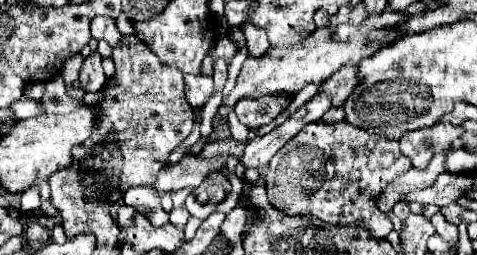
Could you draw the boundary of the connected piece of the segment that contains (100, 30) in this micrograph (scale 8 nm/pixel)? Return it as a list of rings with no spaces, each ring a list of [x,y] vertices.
[[[94,17],[94,23],[90,25],[90,31],[94,35],[94,39],[106,39],[108,43],[112,43],[112,47],[120,41],[120,31],[114,25],[114,19],[110,17]]]

